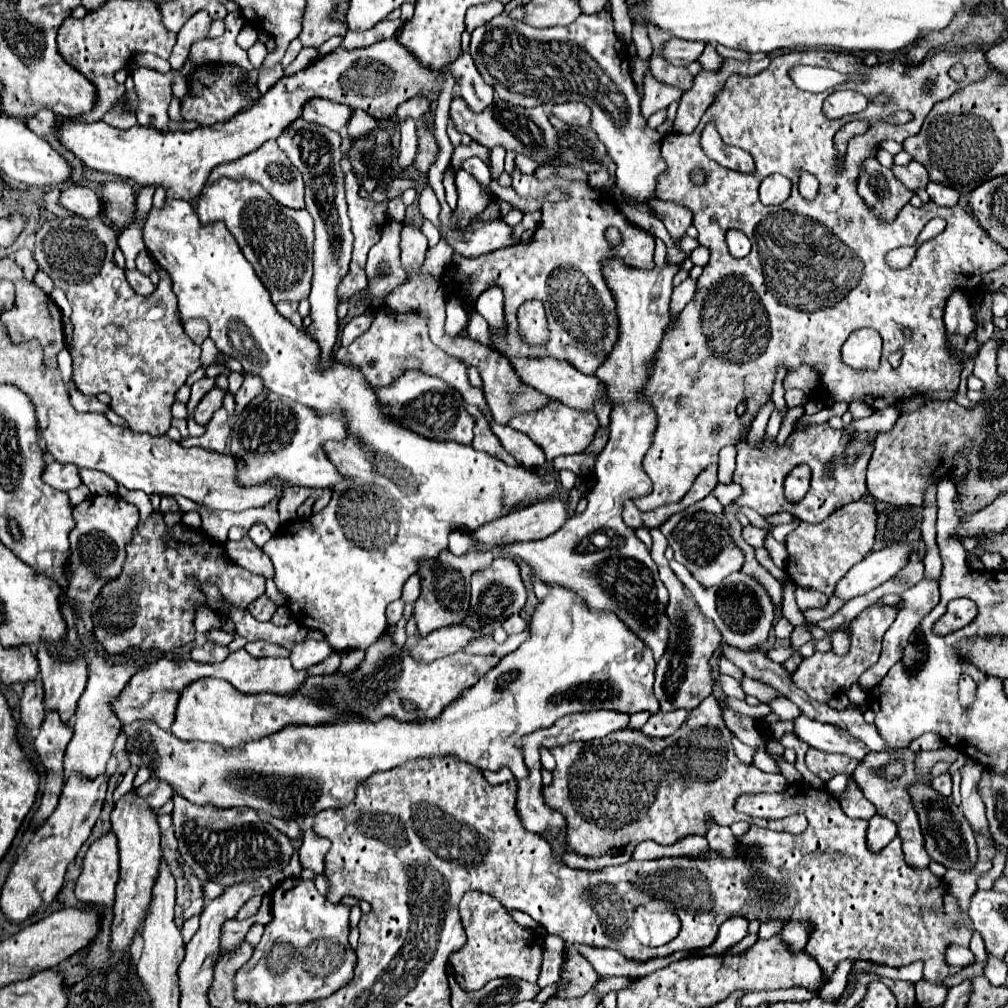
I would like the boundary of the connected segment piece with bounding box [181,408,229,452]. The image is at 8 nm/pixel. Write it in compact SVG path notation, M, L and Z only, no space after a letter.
M219 408L213 414L211 422L207 424L203 436L199 436L199 438L185 438L181 444L187 446L187 448L199 446L199 448L205 448L205 450L211 450L211 452L223 452L225 444L227 444L227 436L229 436L227 418L229 418L227 410Z

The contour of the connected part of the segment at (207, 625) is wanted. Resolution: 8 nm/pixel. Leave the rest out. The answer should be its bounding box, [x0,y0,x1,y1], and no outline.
[194,606,222,635]

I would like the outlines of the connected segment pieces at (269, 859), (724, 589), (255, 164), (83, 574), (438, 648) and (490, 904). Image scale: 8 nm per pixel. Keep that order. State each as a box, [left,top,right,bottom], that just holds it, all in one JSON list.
[[173,796,293,886],[669,560,773,650],[209,140,305,208],[67,496,139,602],[409,626,483,662],[453,892,543,992]]

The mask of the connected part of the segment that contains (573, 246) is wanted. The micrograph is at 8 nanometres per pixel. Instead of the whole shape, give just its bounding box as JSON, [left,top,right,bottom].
[443,168,655,374]

